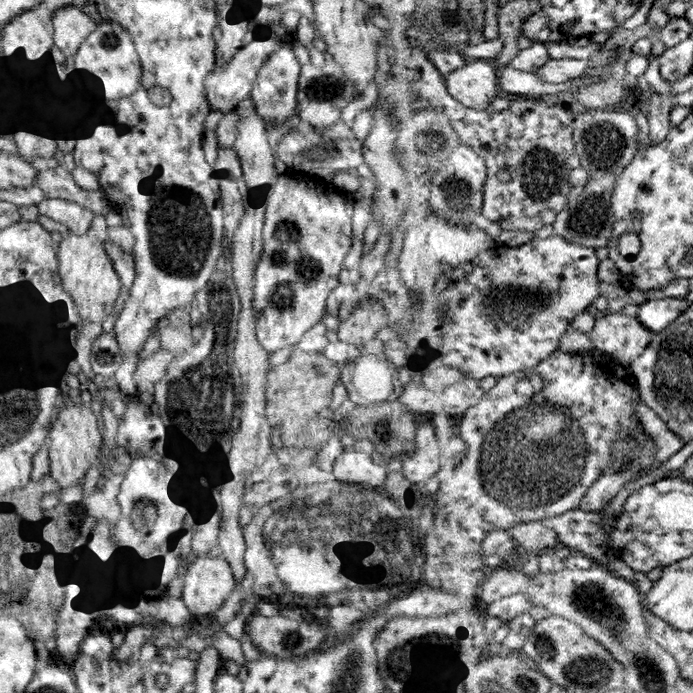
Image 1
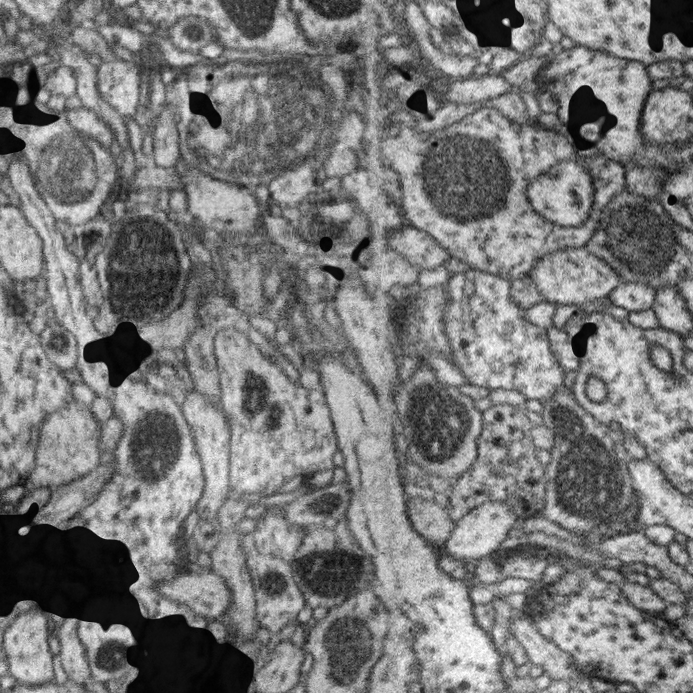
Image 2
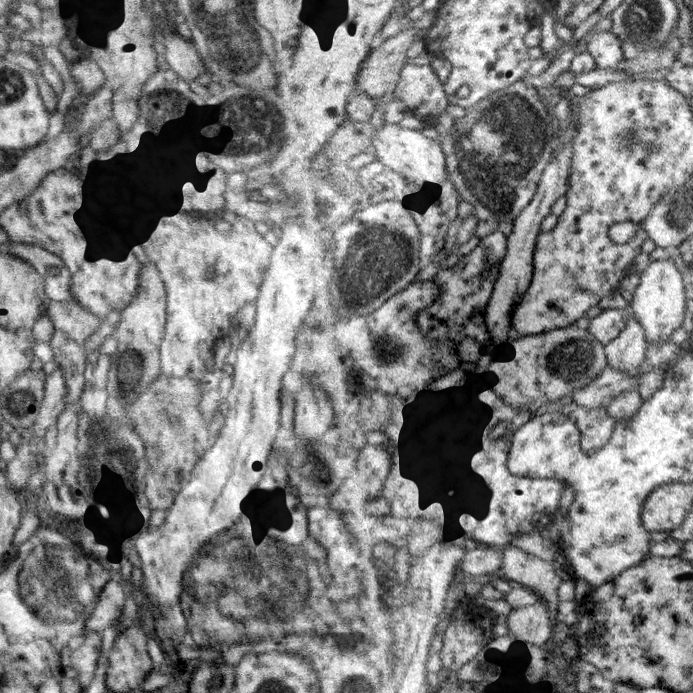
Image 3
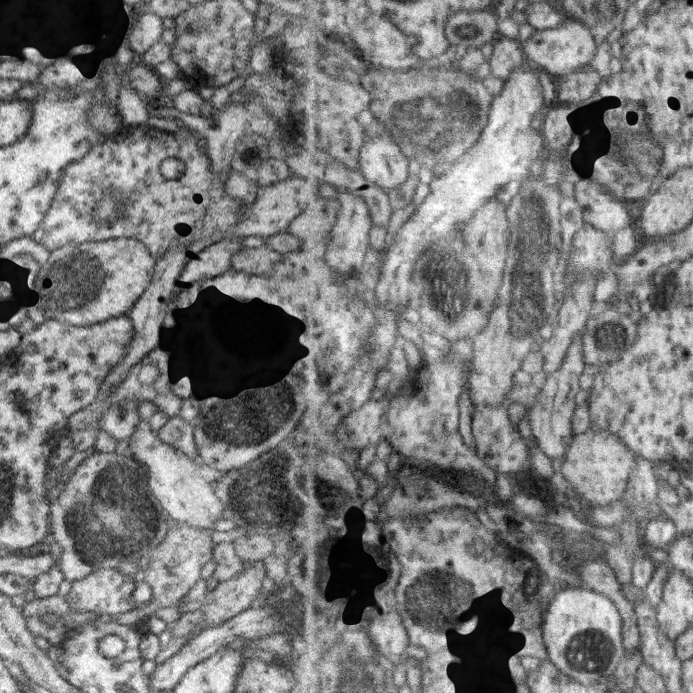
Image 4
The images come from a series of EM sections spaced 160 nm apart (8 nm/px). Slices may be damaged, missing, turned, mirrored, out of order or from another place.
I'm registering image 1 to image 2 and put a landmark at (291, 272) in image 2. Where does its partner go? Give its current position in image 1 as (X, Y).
(349, 390)

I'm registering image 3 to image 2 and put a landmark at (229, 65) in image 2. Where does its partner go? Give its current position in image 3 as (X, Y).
(237, 641)

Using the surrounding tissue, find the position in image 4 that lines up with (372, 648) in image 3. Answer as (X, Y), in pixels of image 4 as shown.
(319, 37)

